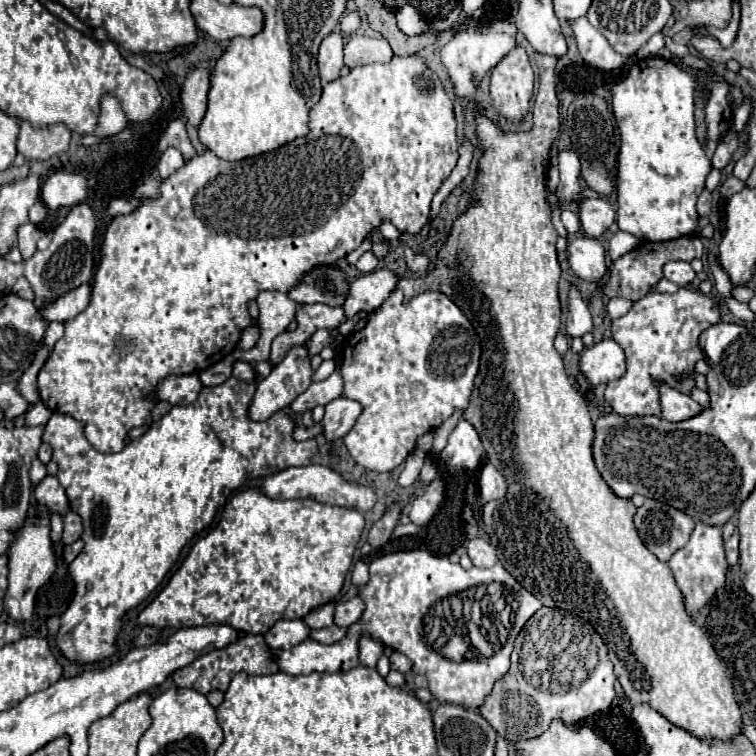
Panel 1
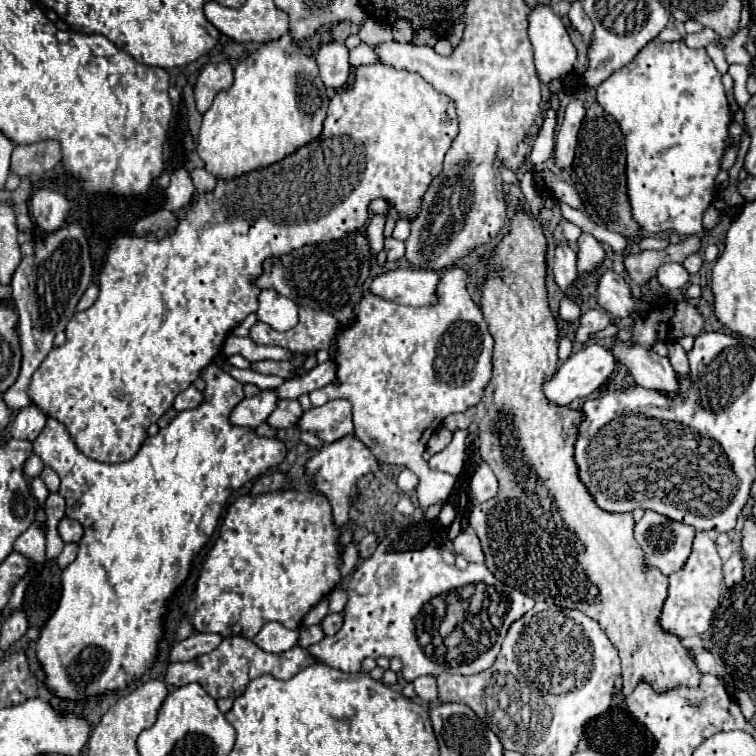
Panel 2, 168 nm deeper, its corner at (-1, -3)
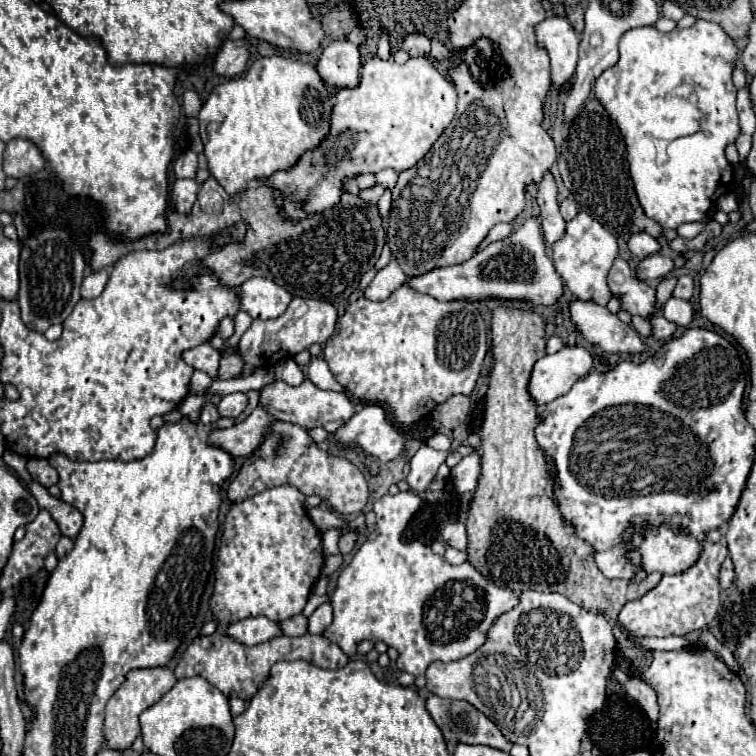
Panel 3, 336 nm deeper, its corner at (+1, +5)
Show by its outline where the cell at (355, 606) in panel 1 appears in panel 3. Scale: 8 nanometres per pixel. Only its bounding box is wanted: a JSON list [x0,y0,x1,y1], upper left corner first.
[309,604,333,634]

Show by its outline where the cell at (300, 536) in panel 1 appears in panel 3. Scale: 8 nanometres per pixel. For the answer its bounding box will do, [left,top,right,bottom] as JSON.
[211,486,323,626]

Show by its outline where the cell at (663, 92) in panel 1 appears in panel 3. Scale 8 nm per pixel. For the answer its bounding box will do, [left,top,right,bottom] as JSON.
[595,20,739,228]

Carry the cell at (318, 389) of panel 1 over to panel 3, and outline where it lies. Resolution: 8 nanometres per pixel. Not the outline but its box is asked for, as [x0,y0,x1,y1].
[207,406,273,458]

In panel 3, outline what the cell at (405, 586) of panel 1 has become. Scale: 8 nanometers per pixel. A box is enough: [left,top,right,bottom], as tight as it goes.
[323,446,519,676]

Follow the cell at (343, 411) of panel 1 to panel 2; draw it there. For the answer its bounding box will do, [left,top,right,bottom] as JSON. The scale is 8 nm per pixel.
[297,400,353,444]

